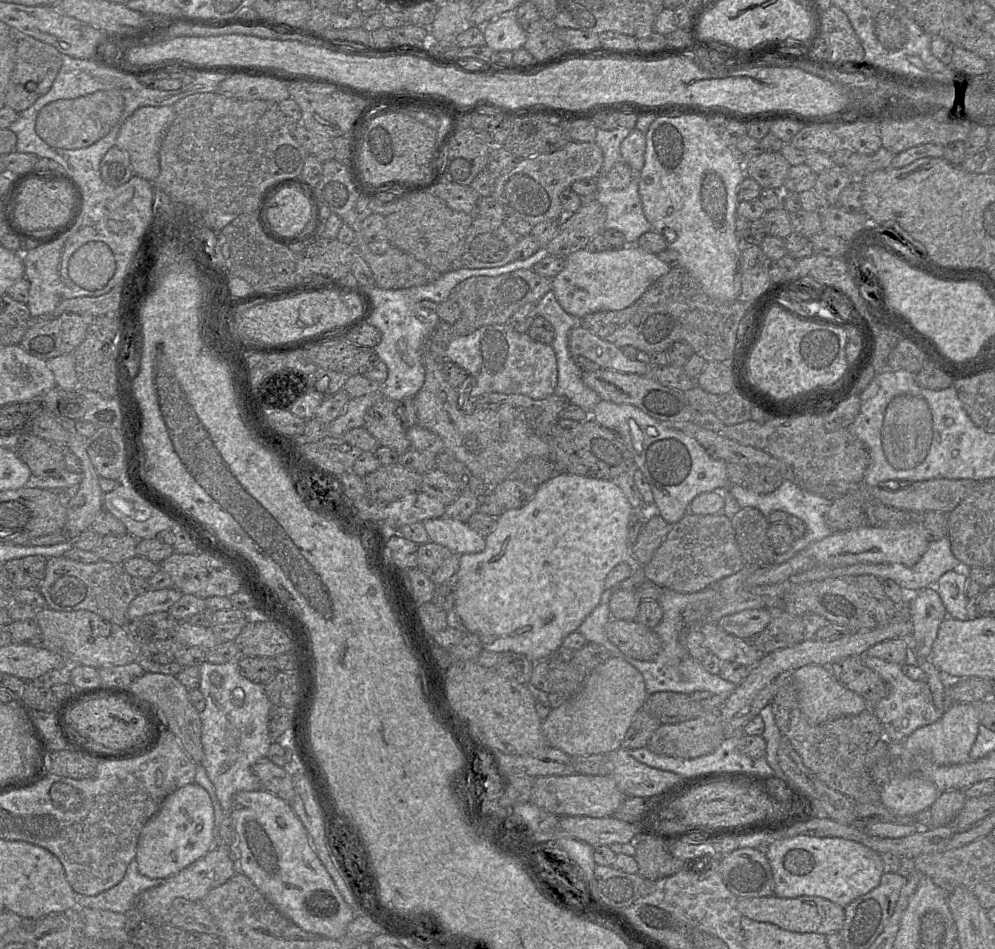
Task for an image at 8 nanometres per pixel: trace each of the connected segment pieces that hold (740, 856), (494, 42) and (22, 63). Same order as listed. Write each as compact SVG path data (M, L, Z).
M739 848L719 857L719 872L723 882L738 898L774 895L772 869L763 850Z
M507 13L488 22L482 27L485 45L492 51L516 51L527 40L527 31L522 27L514 13Z
M16 35L14 68L5 89L5 106L20 113L46 94L62 65L62 54L50 44L27 35Z

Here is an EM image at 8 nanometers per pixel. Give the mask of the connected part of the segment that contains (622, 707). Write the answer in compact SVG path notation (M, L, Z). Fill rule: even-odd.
M610 657L587 676L581 689L542 720L549 746L570 756L609 754L622 747L636 714L648 698L642 674L626 660Z

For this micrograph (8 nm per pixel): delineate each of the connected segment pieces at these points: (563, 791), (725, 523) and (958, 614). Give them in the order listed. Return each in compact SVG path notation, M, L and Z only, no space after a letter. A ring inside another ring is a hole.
M574 773L566 776L536 777L530 801L559 817L587 816L603 818L613 816L625 798L611 776Z
M687 512L672 525L667 537L649 563L643 566L643 570L647 580L662 588L694 593L737 573L744 565L730 518L722 512L712 515Z
M967 569L952 570L944 573L937 581L935 588L946 609L947 616L967 620L973 617L972 608L966 595L966 584L969 578Z

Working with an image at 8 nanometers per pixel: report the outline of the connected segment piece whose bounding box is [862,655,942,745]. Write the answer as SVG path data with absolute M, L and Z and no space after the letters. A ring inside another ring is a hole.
M868 655L862 656L863 663L877 674L887 683L889 694L874 706L874 713L878 717L883 727L883 738L891 745L902 745L903 741L917 729L927 726L937 721L942 714L936 709L933 703L932 693L928 684L925 681L914 681L909 679L902 672L901 665L882 660L880 658L871 657Z

